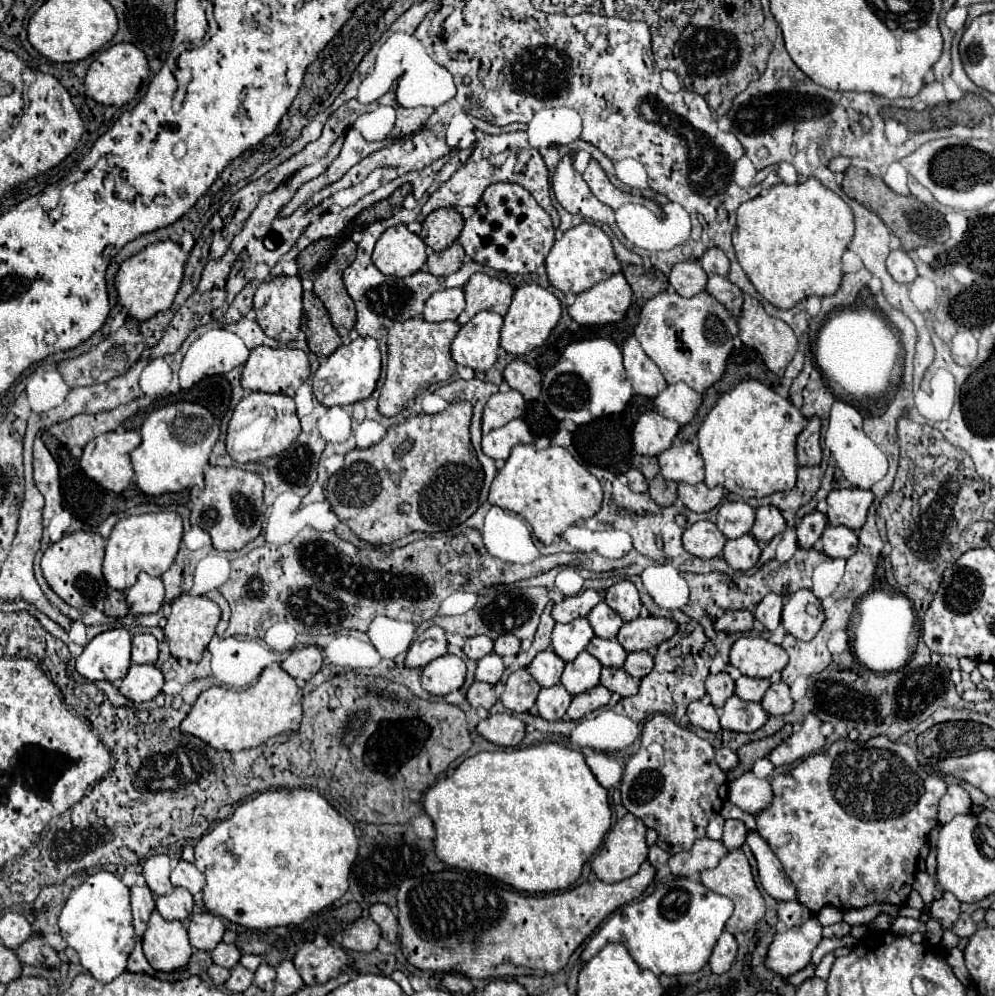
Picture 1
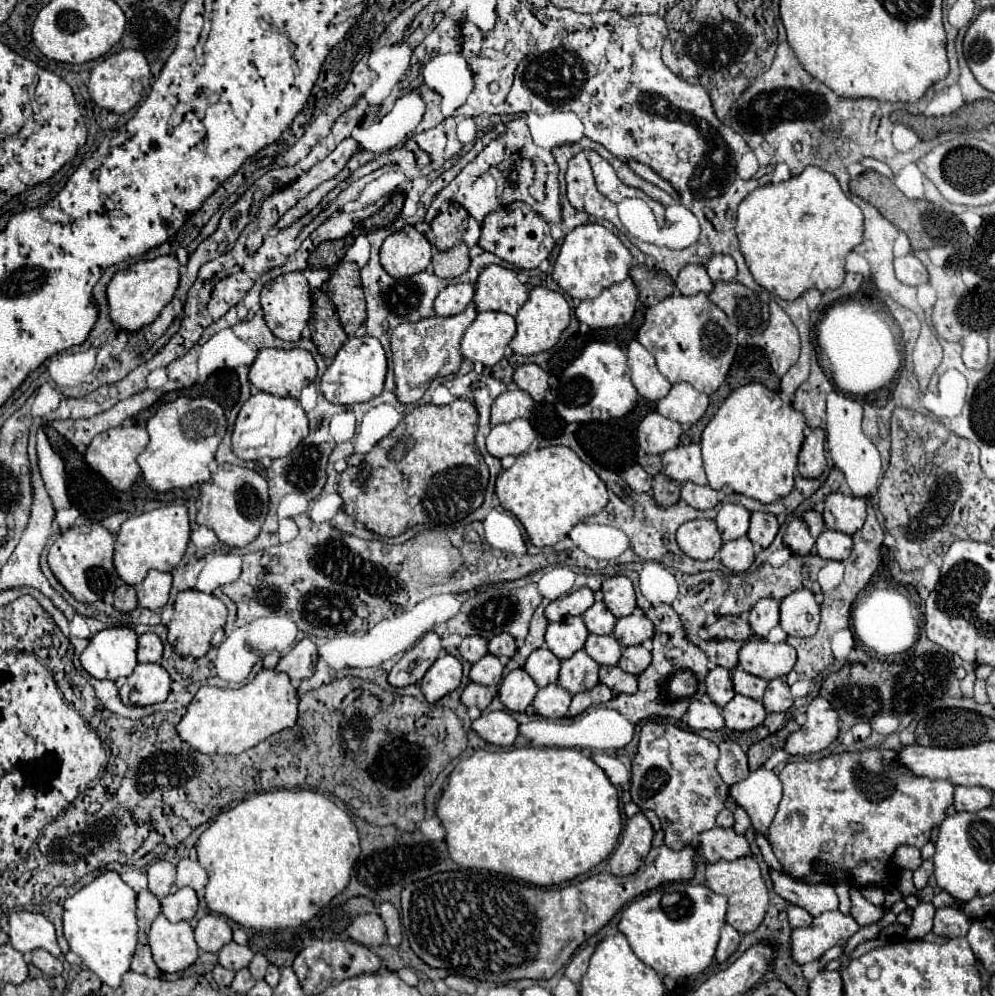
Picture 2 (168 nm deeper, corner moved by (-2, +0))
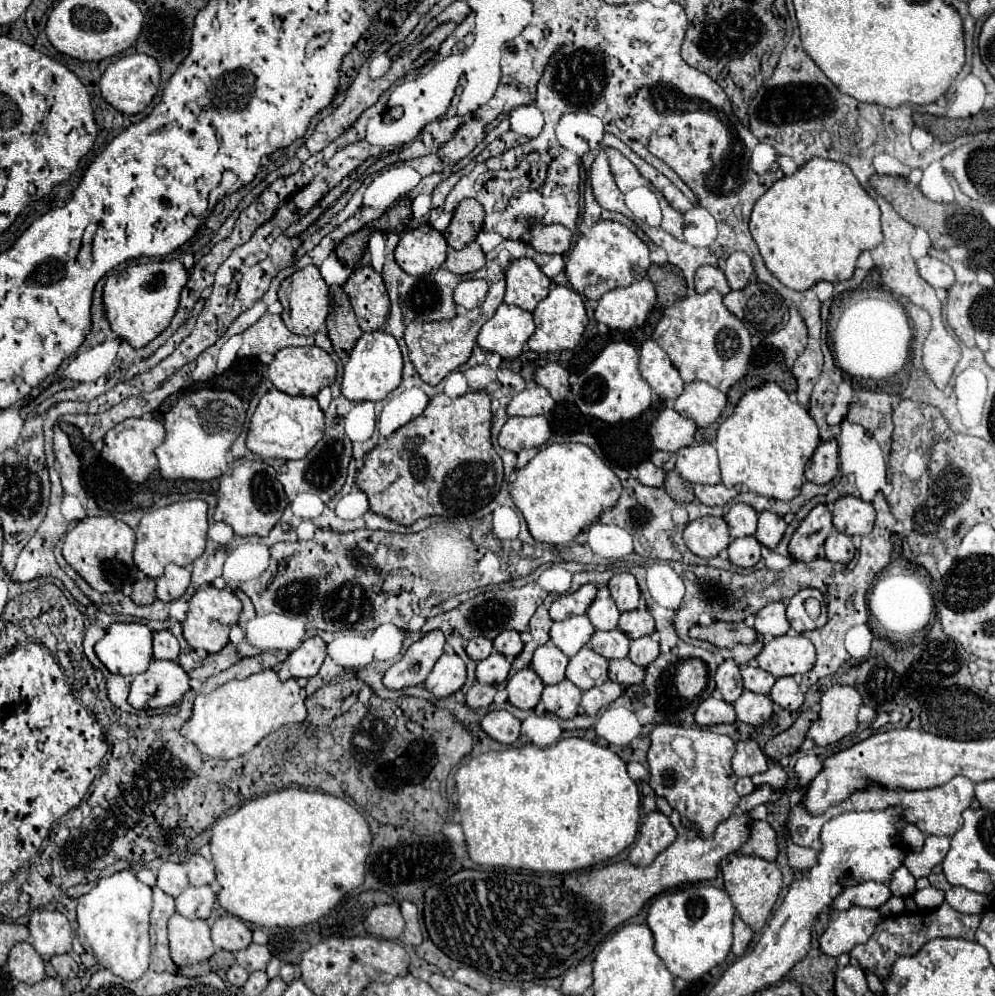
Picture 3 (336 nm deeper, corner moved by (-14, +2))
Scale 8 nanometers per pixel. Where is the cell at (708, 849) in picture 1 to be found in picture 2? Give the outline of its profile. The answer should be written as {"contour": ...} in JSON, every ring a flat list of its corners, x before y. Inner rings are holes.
{"contour":[[713,827,699,835,699,855,709,863,715,863,719,859,733,861,739,857,749,857,751,849,745,835,739,835,733,829]]}

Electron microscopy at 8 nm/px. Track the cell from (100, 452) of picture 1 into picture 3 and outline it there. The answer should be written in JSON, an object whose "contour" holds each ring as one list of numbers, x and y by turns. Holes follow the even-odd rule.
{"contour":[[147,413,140,419,131,417,131,419,125,419,107,431,105,443,101,449,101,457,107,463,119,467,123,471,123,475,127,479,131,479,133,483,143,483,157,467,155,447,159,447,163,443,163,439,165,439,165,429,157,419,153,419,152,413]]}

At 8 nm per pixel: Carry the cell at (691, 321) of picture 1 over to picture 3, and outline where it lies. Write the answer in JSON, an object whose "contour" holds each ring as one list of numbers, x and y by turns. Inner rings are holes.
{"contour":[[715,289,685,297,667,307,653,331,653,339,677,367,681,379,685,381,684,391,687,383,703,381,727,393,729,387,745,375,753,351,747,327,723,305,721,295]]}

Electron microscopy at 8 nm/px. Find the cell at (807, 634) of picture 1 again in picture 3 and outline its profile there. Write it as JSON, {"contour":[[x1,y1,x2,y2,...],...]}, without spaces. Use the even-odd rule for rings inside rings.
{"contour":[[803,589,799,591,797,595,793,595,789,599,789,605,787,605,787,619,791,623,791,627,797,631,797,633,805,633,805,631,811,631,811,629,819,629,827,623,827,609,825,609,825,597,819,589],[809,597,815,597,819,601,823,601,823,613,817,617,817,619,811,619,805,611,805,601]]}

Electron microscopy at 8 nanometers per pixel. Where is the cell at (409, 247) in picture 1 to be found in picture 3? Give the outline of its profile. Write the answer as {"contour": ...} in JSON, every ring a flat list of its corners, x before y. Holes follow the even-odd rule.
{"contour":[[419,225,399,239,395,261,409,275,427,275,445,263,445,251,443,235,431,225]]}

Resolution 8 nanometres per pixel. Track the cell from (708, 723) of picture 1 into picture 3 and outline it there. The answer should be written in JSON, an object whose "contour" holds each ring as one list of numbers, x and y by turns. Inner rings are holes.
{"contour":[[707,697,695,711,695,721,701,727,719,725,719,723,735,723,735,709,731,703,715,697]]}

